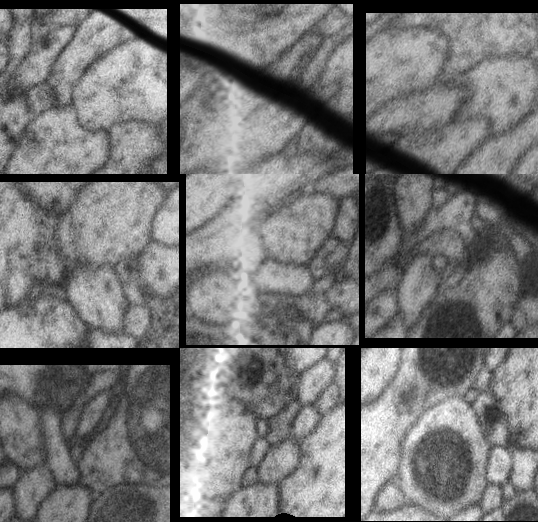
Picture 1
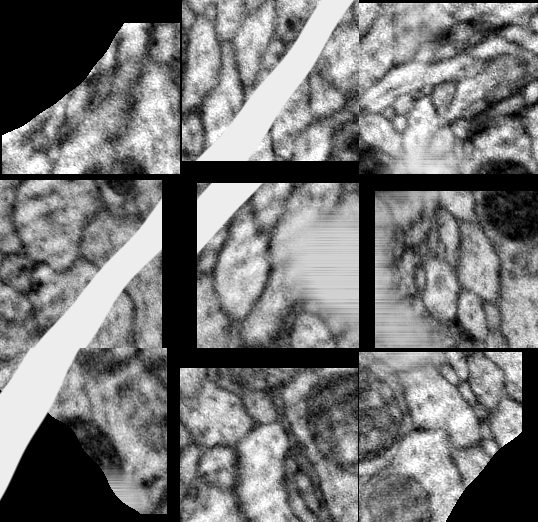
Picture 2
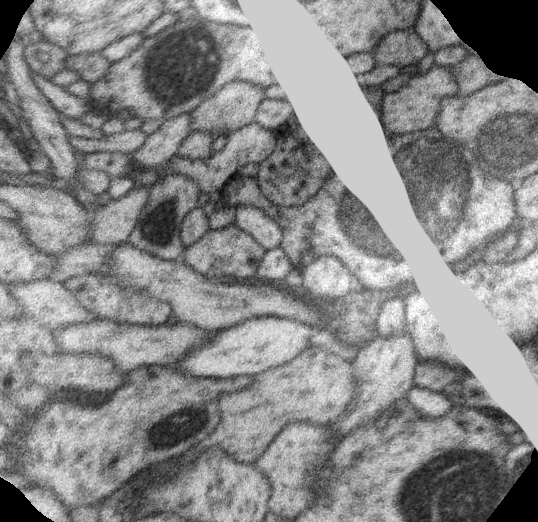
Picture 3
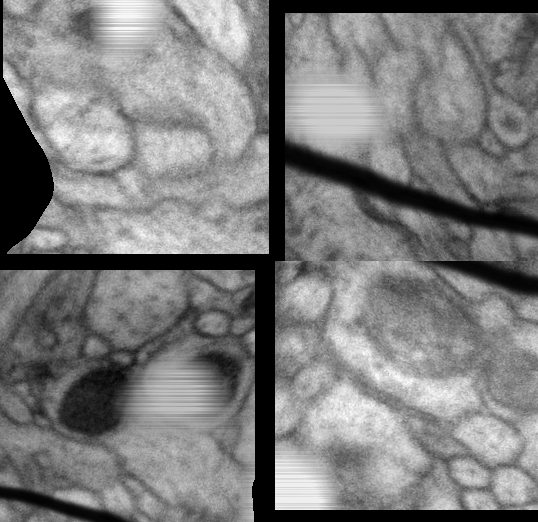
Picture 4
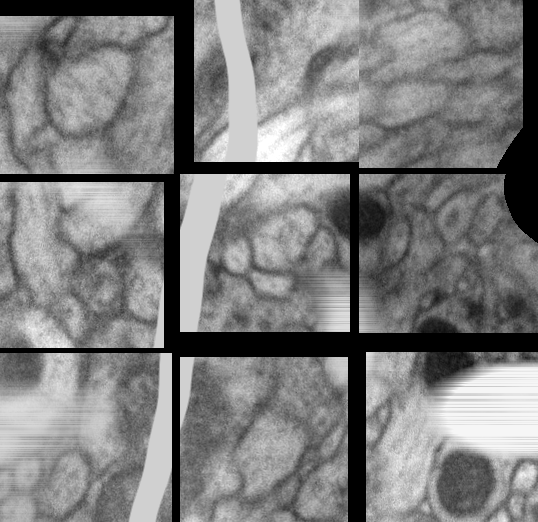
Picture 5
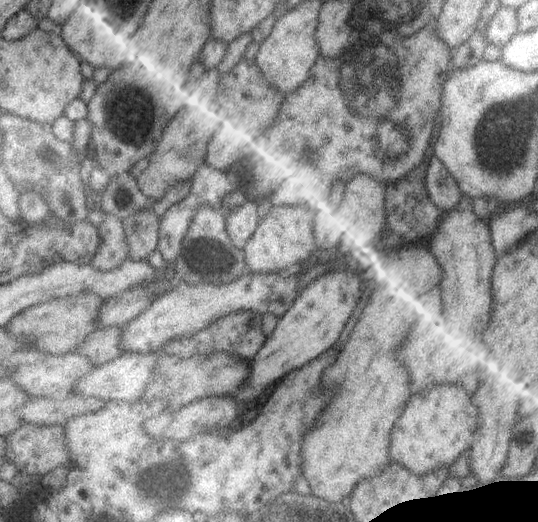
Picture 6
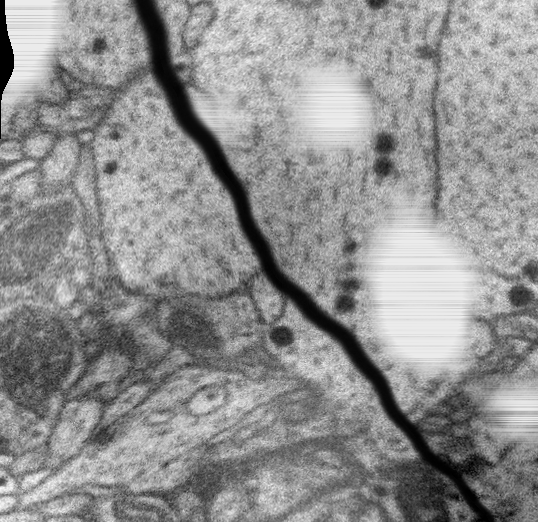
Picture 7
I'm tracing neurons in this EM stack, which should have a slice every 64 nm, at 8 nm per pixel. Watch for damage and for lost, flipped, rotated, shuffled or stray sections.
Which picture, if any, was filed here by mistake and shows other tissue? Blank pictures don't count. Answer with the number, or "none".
7

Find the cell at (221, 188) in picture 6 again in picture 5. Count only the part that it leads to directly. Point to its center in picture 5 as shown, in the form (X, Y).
(395, 249)

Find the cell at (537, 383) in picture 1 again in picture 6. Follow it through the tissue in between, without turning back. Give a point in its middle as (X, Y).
(34, 77)

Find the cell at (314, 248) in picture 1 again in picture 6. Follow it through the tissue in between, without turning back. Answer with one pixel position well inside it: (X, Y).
(283, 239)

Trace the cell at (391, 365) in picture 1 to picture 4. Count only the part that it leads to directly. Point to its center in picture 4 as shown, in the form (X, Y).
(95, 467)

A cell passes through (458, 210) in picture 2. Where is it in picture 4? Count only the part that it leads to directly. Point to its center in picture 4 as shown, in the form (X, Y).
(20, 441)

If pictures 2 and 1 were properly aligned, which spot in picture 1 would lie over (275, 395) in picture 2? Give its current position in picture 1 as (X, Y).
(151, 326)

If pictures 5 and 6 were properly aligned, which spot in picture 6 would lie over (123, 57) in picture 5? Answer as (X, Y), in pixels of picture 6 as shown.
(395, 456)

